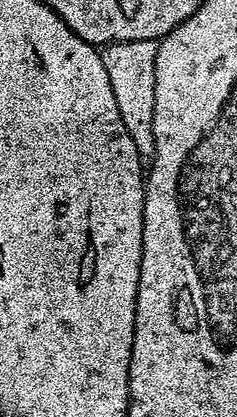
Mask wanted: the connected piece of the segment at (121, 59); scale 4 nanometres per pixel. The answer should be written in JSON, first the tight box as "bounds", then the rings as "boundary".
{"bounds":[102,40,157,158],"boundary":[[[125,40],[108,44],[102,49],[103,65],[109,74],[109,82],[113,86],[113,98],[117,98],[117,110],[121,110],[121,118],[137,146],[140,156],[150,158],[155,155],[155,139],[151,133],[151,118],[155,114],[155,54],[157,44],[154,40]]]}

